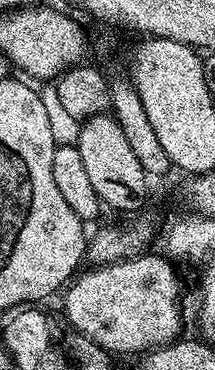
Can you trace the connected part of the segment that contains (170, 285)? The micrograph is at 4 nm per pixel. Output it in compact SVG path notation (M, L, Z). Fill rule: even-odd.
M145 254L142 256L135 256L132 260L119 260L113 264L101 264L99 266L89 267L89 272L81 271L79 275L75 277L63 289L62 297L64 296L64 316L69 320L71 327L81 332L97 343L109 354L116 354L116 352L136 352L135 354L143 354L152 351L154 348L163 348L164 345L172 343L181 335L180 332L180 276L175 272L173 261L169 259L167 255L159 254L160 256L151 256L151 254Z

